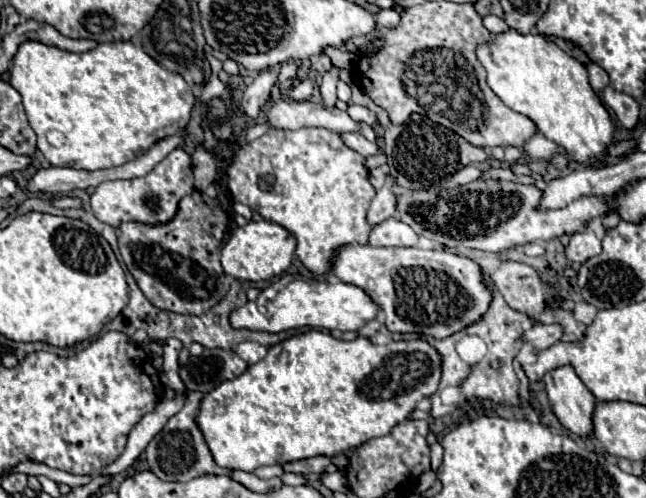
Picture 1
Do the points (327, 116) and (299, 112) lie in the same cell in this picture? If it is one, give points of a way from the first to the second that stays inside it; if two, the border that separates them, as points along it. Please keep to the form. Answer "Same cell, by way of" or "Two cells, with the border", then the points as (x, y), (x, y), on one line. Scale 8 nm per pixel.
Same cell, by way of (312, 115)

